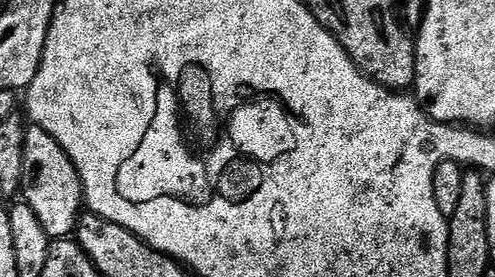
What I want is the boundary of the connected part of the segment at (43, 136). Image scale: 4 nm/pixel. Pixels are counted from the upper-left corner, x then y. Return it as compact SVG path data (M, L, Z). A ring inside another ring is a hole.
M34 125L28 126L24 133L24 171L21 173L22 202L33 209L37 221L41 221L41 229L50 239L69 239L75 234L77 220L84 210L83 186L81 177L73 165L73 161L57 145L45 129Z

